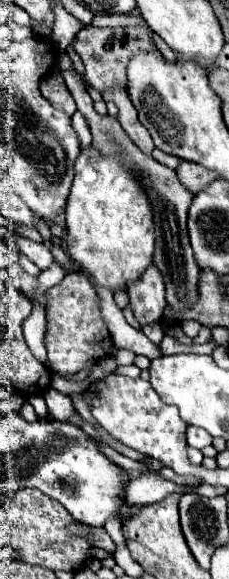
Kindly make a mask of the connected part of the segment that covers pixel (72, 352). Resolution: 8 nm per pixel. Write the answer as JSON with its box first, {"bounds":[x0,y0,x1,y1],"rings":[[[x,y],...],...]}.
{"bounds":[45,273,111,375],"rings":[[[67,273],[65,279],[47,293],[47,333],[45,347],[49,365],[59,375],[73,375],[83,367],[111,355],[109,331],[99,311],[99,297],[93,285],[81,273]]]}

